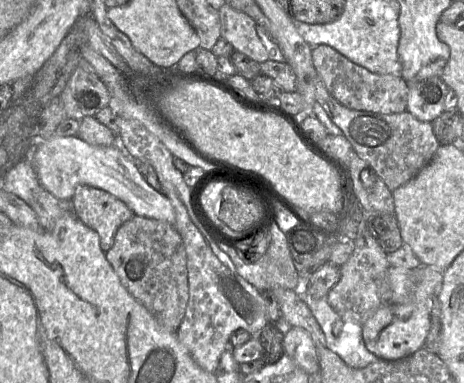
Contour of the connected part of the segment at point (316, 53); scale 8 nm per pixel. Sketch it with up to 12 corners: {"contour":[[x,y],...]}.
{"contour":[[324,44],[314,67],[342,105],[406,111],[401,76],[372,73]]}

